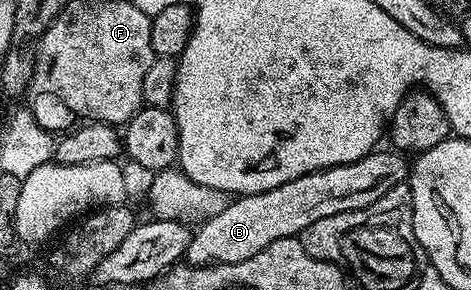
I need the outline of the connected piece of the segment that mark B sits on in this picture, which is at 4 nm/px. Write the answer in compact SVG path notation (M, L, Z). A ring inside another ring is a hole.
M377 148L357 162L316 170L306 176L298 176L298 180L290 180L286 184L282 184L278 188L270 188L266 192L233 197L232 203L220 215L199 223L195 227L186 255L187 261L193 266L211 266L218 262L226 264L241 262L262 252L262 248L266 248L266 244L274 244L274 240L303 235L304 230L310 228L310 224L318 224L318 220L326 220L326 216L338 216L338 212L361 210L374 204L374 200L386 196L386 192L390 192L390 188L405 185L410 178L409 159L395 149L384 149Z

